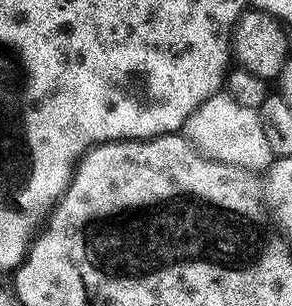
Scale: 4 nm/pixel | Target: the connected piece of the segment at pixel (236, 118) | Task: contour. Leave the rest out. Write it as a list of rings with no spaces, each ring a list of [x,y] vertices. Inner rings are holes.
[[[225,94],[208,98],[208,102],[201,104],[186,119],[184,135],[190,145],[209,160],[245,168],[251,174],[261,173],[269,168],[271,160],[275,159],[272,150],[268,150],[264,126],[260,126],[258,113],[232,102],[232,98]]]

